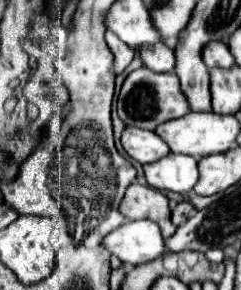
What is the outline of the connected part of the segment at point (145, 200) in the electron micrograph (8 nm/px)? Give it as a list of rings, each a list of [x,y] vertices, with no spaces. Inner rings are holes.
[[[132,183],[126,189],[126,195],[120,203],[120,211],[126,219],[150,219],[156,221],[166,233],[174,233],[174,227],[170,223],[170,207],[168,197],[152,187],[142,187],[138,183]],[[172,229],[172,231],[170,231]]]

